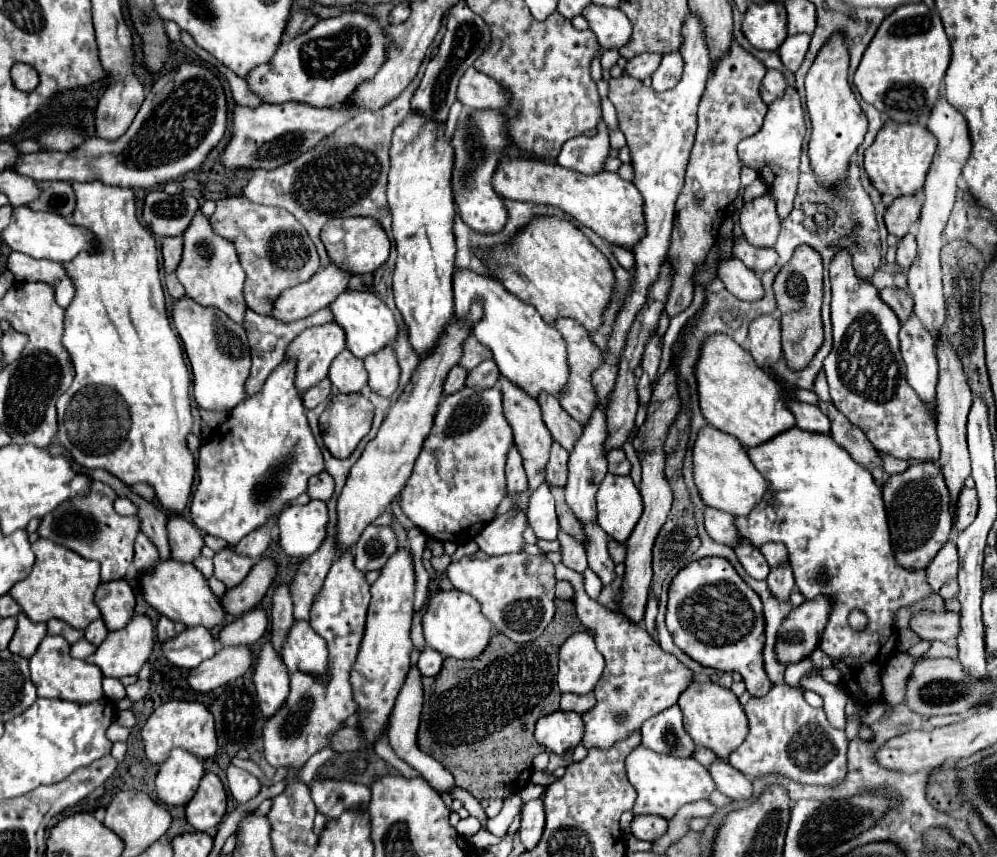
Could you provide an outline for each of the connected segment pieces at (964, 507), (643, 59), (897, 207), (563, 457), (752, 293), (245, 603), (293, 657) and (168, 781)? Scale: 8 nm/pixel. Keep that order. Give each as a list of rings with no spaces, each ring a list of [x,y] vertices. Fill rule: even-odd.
[[[963,489],[963,493],[959,495],[959,505],[957,505],[957,513],[955,513],[955,529],[963,531],[967,525],[973,523],[973,519],[977,517],[977,509],[979,509],[979,497],[975,489]]]
[[[643,53],[643,55],[633,57],[633,59],[627,63],[627,75],[635,77],[635,79],[651,77],[651,75],[655,73],[655,69],[659,67],[661,57],[663,57],[663,55],[659,55],[659,53]]]
[[[915,195],[897,197],[893,205],[887,207],[887,213],[885,213],[887,231],[893,233],[897,239],[903,239],[913,227],[913,223],[917,223],[919,213],[921,213],[921,203],[917,201]]]
[[[553,443],[551,459],[547,463],[547,483],[549,485],[565,487],[565,483],[567,483],[567,461],[569,461],[569,453],[563,447],[559,447],[557,443]]]
[[[735,257],[719,265],[717,277],[725,283],[727,291],[731,291],[741,301],[759,301],[763,297],[763,285],[761,285],[759,275],[747,269]]]
[[[267,557],[259,559],[245,577],[245,581],[237,585],[237,589],[227,591],[227,595],[221,599],[223,607],[231,615],[243,615],[251,611],[261,603],[261,599],[273,585],[275,577],[277,577],[277,563]]]
[[[295,623],[283,645],[283,663],[289,673],[299,671],[323,677],[329,671],[327,641],[323,641],[309,623]]]
[[[173,749],[171,757],[159,767],[155,785],[157,797],[165,807],[187,805],[203,777],[203,763],[183,749]]]

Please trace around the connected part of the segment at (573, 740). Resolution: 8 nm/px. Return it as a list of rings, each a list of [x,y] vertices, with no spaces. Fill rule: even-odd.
[[[555,711],[537,721],[535,739],[553,753],[573,751],[583,737],[583,719],[579,713]]]

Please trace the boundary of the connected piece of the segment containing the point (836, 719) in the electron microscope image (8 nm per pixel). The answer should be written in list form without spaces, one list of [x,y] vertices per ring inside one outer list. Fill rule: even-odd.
[[[803,677],[801,679],[801,685],[805,689],[813,689],[817,691],[819,695],[823,695],[823,709],[827,713],[827,719],[829,723],[835,727],[835,729],[845,729],[845,703],[847,703],[847,695],[841,693],[839,687],[819,679],[819,677]]]

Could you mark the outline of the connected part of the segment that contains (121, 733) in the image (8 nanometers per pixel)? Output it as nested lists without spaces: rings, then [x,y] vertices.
[[[113,722],[107,729],[106,735],[107,738],[113,743],[116,741],[126,742],[130,735],[130,730],[116,722]]]

